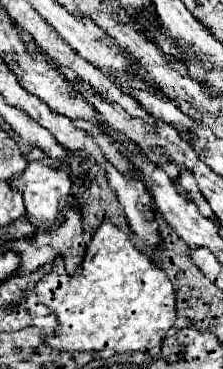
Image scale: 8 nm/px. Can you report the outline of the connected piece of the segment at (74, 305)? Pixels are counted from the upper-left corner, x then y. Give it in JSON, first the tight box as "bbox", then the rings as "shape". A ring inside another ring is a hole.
{"bbox":[36,222,176,352],"shape":[[[102,222],[102,226],[94,232],[82,262],[80,276],[74,276],[74,278],[68,276],[64,264],[60,264],[36,284],[36,292],[40,302],[52,308],[52,312],[60,322],[60,326],[56,328],[56,334],[48,338],[48,344],[56,350],[66,350],[66,352],[152,350],[162,344],[162,340],[166,338],[166,332],[176,322],[176,290],[168,280],[166,272],[158,268],[148,254],[138,250],[130,242],[130,238],[122,230],[118,230],[112,222]]]}

